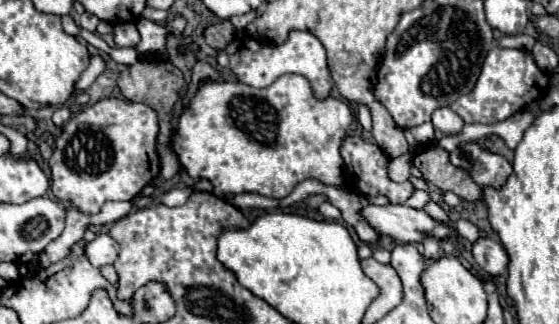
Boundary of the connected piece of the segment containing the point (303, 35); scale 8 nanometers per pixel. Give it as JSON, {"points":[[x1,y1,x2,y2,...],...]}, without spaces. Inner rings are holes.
{"points":[[291,31,289,39,283,45,265,45,251,37,237,37,223,51,219,51,217,61,221,67,229,67,239,81,249,83,251,87,267,87,285,73,299,73,313,83,313,89,317,91,317,95,321,95,321,99,325,99,325,95,329,95,333,89,325,61,325,47,315,35,307,31]]}

